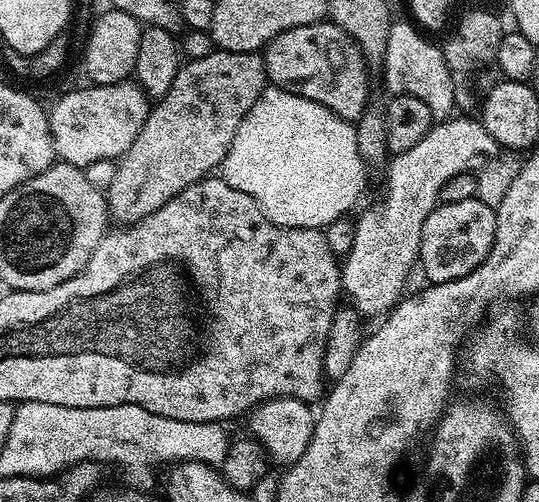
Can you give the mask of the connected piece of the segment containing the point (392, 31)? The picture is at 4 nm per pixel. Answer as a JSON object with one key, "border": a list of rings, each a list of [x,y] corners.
{"border":[[[394,19],[389,26],[387,50],[383,61],[385,84],[394,97],[413,96],[425,102],[434,121],[450,119],[454,115],[455,105],[451,74],[448,73],[442,49],[437,44],[433,45],[425,37],[428,35],[416,23],[405,20]]]}

